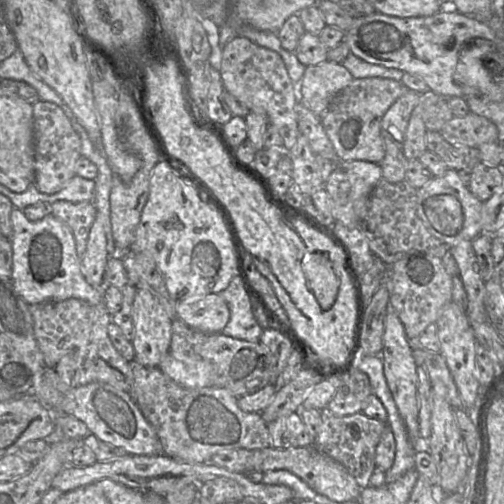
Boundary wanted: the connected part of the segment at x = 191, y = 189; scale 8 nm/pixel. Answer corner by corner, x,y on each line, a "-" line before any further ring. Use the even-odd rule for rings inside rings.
166,156
162,157
152,170
149,196
134,232
133,242
127,251
148,254
154,259
164,277
169,296
176,302
225,290
237,275
242,256
225,208
205,185
186,177
175,160

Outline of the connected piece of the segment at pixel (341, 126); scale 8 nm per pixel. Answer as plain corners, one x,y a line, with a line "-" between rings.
380,77
358,78
331,100
321,116
321,123
339,161
381,162
385,154
381,120
405,90
408,89
401,81

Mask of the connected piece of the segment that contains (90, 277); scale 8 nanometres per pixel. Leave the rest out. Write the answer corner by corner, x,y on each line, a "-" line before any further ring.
96,215
89,232
86,251
81,258
81,271
86,281
97,288
103,283
107,263
110,258
107,250
107,234
103,220

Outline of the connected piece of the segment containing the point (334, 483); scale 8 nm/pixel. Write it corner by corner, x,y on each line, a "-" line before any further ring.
313,445
288,448
269,446
254,450
254,469
263,472
288,470
300,477
313,490
336,502
357,501
362,491
362,487
341,463
318,451

